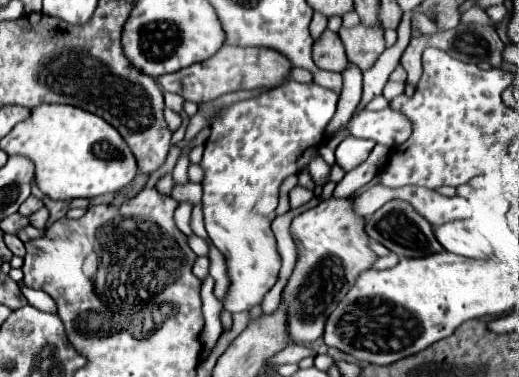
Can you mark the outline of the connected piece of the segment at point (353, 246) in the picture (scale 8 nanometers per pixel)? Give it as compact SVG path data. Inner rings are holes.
M352 197L324 199L314 209L304 211L292 221L290 233L298 243L298 261L284 287L282 299L288 307L288 333L296 343L312 343L324 333L328 315L336 303L348 293L356 275L370 269L378 255L370 249L370 239L364 231L364 217L354 213Z

